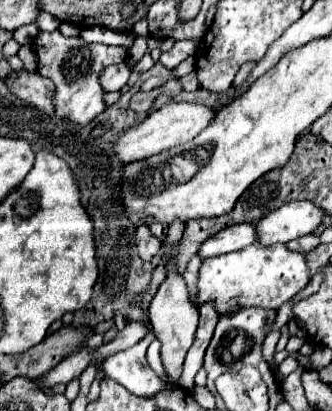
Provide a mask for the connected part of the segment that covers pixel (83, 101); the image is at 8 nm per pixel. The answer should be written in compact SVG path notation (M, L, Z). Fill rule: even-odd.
M39 31L37 37L33 39L33 45L37 53L37 73L43 77L49 77L55 83L53 105L59 117L85 125L105 111L107 107L103 101L105 91L99 83L99 75L107 65L123 63L127 59L125 47L87 43L81 37L65 37L61 31L53 31L53 33Z

